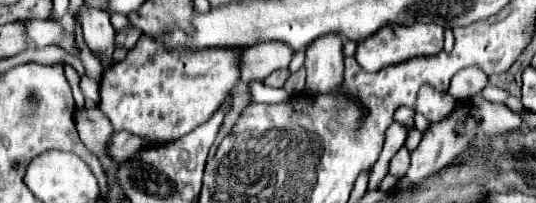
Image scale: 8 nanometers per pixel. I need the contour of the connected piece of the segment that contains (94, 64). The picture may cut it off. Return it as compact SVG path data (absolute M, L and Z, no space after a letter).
M79 25L76 28L75 35L76 42L81 50L80 59L84 64L84 67L87 71L87 75L99 81L101 79L102 64L99 60L97 60L97 58L93 55L91 50L86 45L82 29Z

